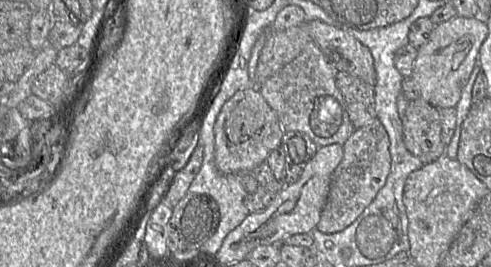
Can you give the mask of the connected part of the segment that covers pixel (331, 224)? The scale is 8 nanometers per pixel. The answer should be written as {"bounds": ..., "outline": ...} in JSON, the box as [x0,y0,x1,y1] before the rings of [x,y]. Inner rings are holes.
{"bounds":[316,117,391,234],"outline":[[[376,117],[355,129],[343,144],[344,155],[332,174],[330,191],[316,228],[325,234],[340,232],[351,225],[371,204],[384,186],[391,167],[390,139]]]}

